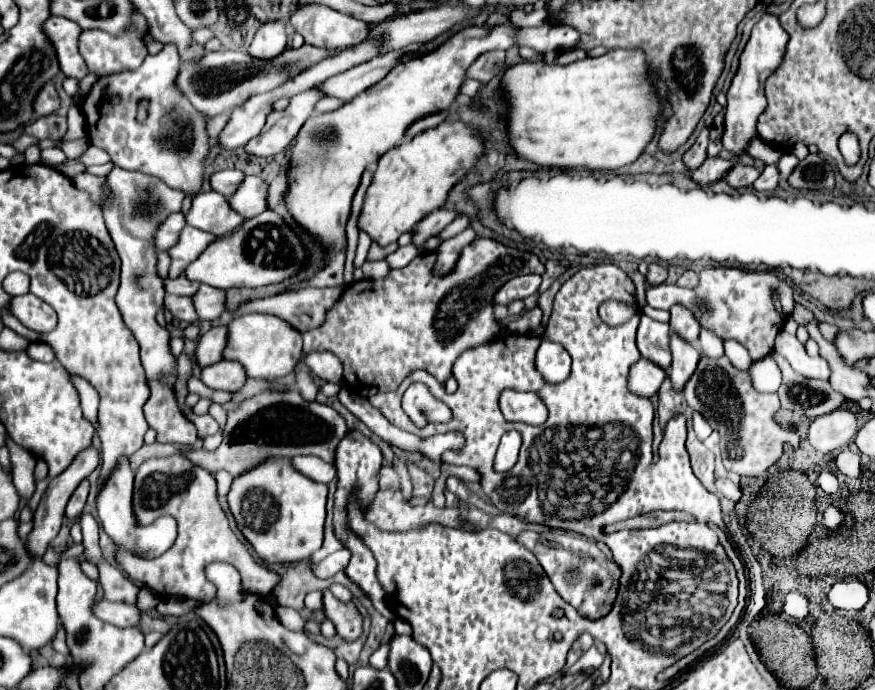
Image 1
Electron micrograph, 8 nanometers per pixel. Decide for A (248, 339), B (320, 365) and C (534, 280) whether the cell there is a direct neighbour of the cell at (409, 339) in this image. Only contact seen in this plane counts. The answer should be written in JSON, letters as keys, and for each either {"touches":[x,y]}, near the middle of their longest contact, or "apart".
{"A":{"touches":[302,344]},"B":{"touches":[330,353]},"C":{"touches":[512,278]}}

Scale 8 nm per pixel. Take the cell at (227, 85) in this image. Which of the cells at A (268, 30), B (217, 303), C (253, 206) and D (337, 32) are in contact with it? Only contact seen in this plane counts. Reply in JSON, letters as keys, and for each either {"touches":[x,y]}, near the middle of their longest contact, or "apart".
{"A":{"touches":[264,59]},"B":"apart","C":"apart","D":{"touches":[322,47]}}

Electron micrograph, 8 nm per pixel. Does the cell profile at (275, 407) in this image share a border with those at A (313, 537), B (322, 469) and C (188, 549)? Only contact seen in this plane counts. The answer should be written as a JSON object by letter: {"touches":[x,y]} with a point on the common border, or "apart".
{"A":{"touches":[261,463]},"B":{"touches":[313,455]},"C":{"touches":[196,464]}}

